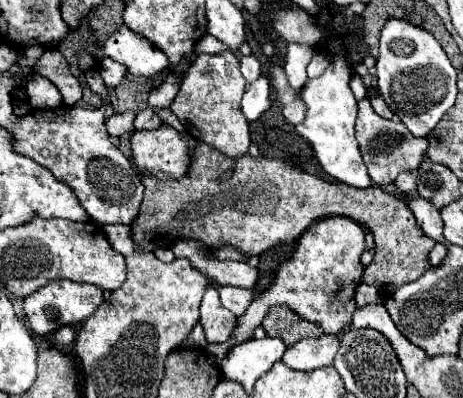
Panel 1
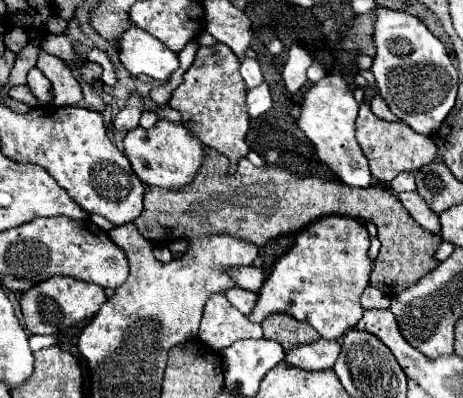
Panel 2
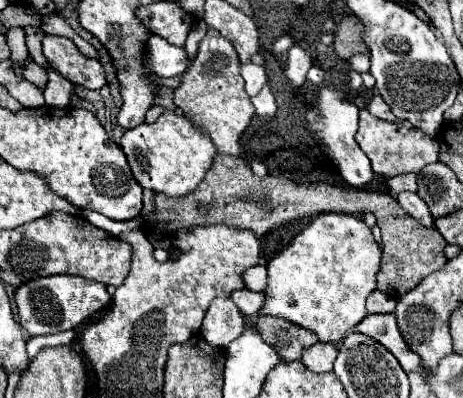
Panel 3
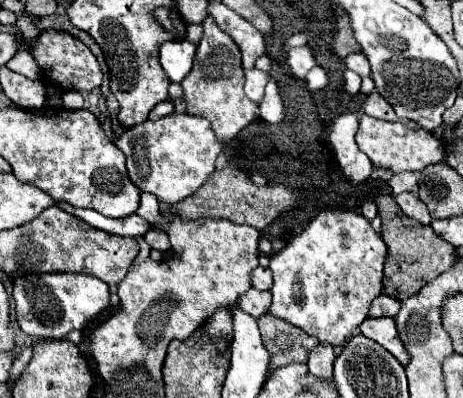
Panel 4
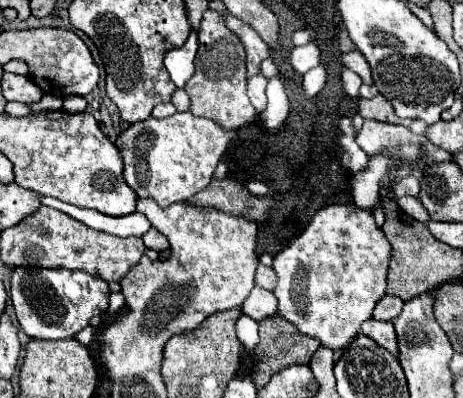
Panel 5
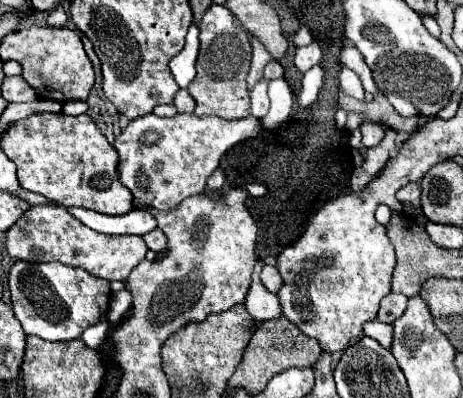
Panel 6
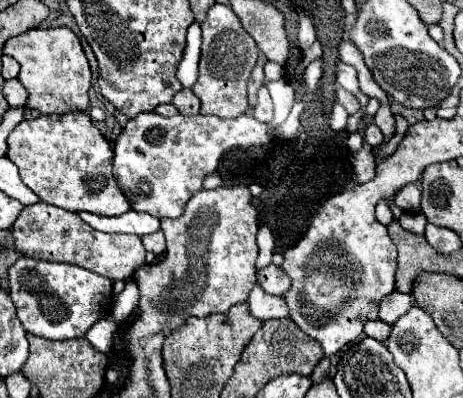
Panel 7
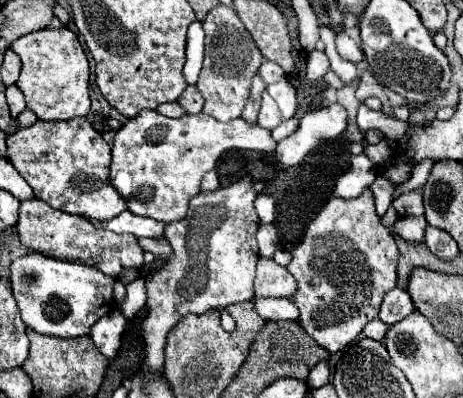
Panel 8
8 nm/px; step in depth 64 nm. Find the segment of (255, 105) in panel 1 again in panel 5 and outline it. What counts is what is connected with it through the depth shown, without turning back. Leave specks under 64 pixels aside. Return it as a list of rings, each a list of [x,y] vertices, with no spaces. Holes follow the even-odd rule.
[[[270,78],[266,86],[268,104],[266,110],[260,112],[260,122],[266,128],[278,128],[286,120],[286,90],[280,78]]]

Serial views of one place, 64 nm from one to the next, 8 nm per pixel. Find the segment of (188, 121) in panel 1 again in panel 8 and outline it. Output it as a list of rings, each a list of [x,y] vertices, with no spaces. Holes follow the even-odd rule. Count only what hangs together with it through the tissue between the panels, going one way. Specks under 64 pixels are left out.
[[[218,4],[216,8],[212,8],[202,26],[206,32],[206,50],[196,88],[204,98],[204,112],[220,122],[240,118],[248,102],[250,80],[262,64],[262,54],[256,48],[250,32],[240,22],[238,14],[228,6]]]

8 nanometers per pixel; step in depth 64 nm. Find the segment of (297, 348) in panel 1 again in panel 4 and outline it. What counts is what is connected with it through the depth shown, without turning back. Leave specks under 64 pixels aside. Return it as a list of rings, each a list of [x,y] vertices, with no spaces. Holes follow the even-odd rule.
[[[318,344],[308,354],[308,368],[318,378],[332,378],[332,362],[334,362],[334,350],[330,344]]]

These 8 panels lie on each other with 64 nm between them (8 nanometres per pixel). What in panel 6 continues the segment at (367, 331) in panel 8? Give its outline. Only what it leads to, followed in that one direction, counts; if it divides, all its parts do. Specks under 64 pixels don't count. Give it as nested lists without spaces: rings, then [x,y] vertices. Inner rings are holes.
[[[372,320],[372,322],[364,324],[364,334],[374,338],[376,342],[380,342],[384,348],[390,350],[390,346],[392,346],[392,324],[384,324],[380,320]]]

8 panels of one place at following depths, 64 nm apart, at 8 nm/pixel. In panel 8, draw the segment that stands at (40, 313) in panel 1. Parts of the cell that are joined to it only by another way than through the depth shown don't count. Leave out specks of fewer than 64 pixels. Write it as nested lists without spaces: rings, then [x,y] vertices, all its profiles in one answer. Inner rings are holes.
[[[28,252],[10,264],[10,284],[20,308],[22,322],[30,330],[44,336],[78,338],[88,334],[92,324],[112,312],[116,306],[116,300],[112,296],[114,282],[114,278],[104,276],[96,268],[78,262],[52,260],[36,252]]]

